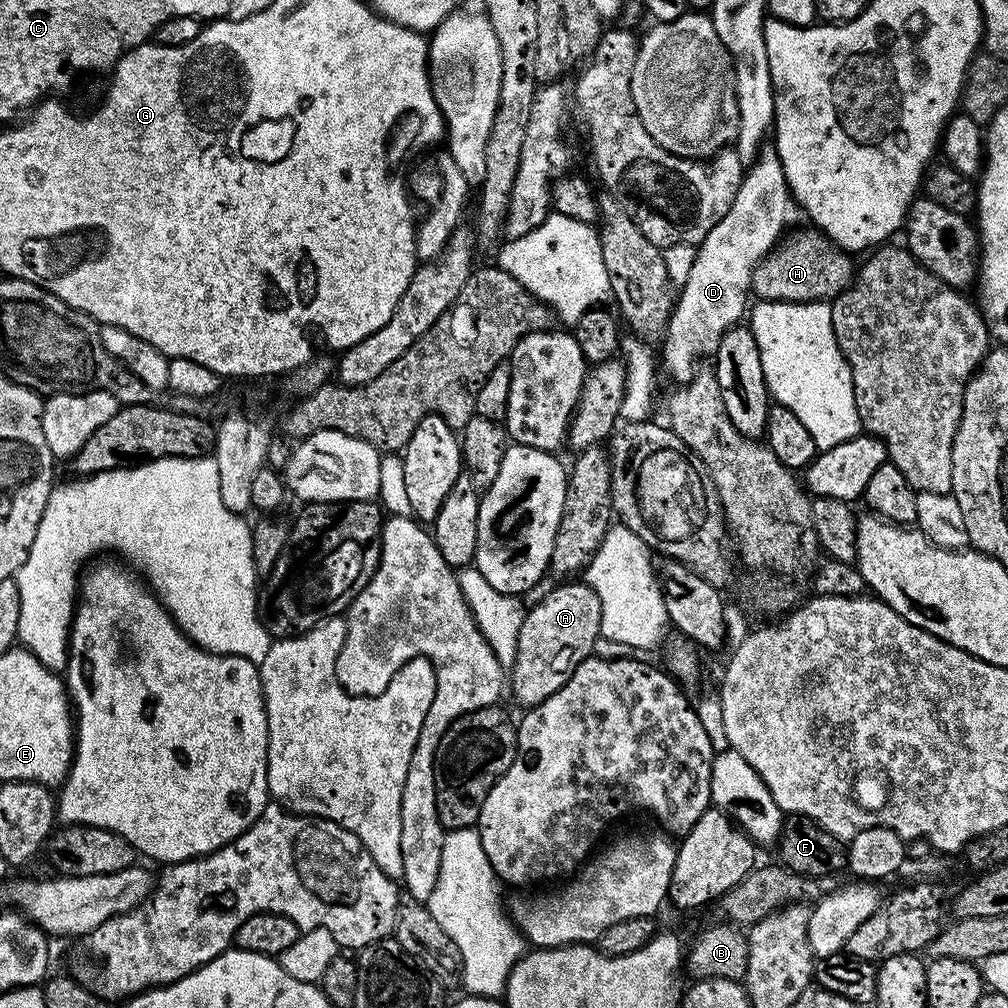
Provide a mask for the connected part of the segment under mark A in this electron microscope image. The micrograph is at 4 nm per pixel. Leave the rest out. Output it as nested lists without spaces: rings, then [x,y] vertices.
[[[585,582],[557,583],[545,600],[524,613],[522,630],[518,630],[518,650],[510,665],[510,692],[518,703],[530,709],[541,704],[558,690],[578,670],[578,666],[593,655],[594,640],[599,638],[602,604],[598,594]]]

